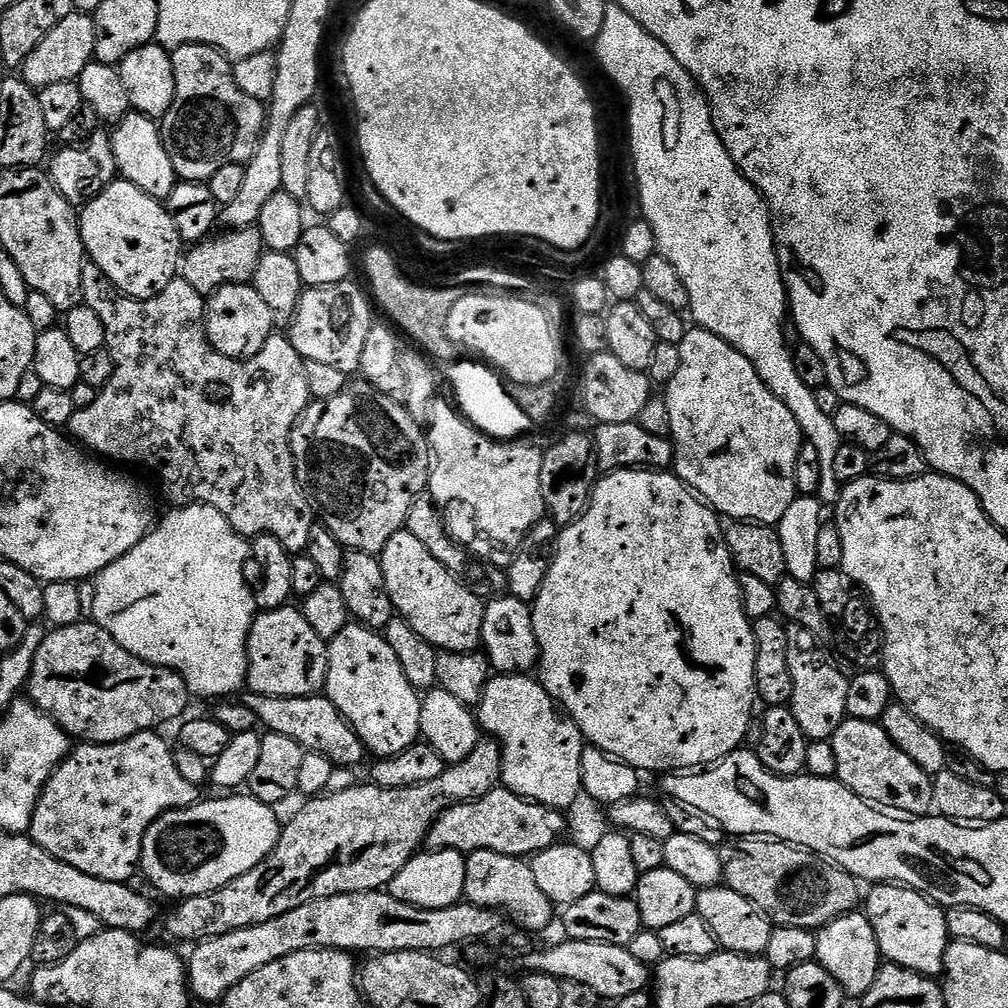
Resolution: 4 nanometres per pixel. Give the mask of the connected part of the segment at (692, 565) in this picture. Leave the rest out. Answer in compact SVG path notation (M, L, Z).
M623 468L617 472L610 472L601 475L596 481L592 497L588 503L588 508L572 524L561 527L554 541L556 553L553 551L550 556L546 582L542 582L542 590L538 594L535 604L531 605L532 621L534 622L534 634L540 647L540 658L538 661L538 679L543 684L545 690L549 692L556 701L557 705L573 722L580 728L580 733L584 735L585 741L593 748L600 748L608 753L609 756L615 756L624 764L629 764L632 768L639 770L641 773L660 772L667 774L681 770L700 770L705 766L717 764L718 761L724 760L731 752L737 751L744 740L744 735L748 732L748 723L752 720L752 707L758 704L758 693L756 690L756 675L754 674L754 662L756 661L756 639L752 633L753 621L749 620L748 615L744 612L742 598L740 597L740 582L738 579L738 569L732 562L732 555L728 549L728 537L726 535L725 525L721 517L711 508L700 508L700 497L688 487L687 484L680 481L679 476L668 470L649 470L646 468Z

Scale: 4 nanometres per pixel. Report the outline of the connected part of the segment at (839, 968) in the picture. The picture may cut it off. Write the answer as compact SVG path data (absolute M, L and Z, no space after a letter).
M857 910L831 920L827 926L816 932L816 941L818 950L815 963L821 964L832 975L834 982L838 982L838 986L844 991L845 997L863 998L866 990L874 986L874 978L882 967L878 938L870 926L867 915Z

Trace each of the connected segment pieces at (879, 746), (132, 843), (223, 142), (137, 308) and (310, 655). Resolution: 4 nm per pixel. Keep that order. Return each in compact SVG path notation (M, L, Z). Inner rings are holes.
M845 718L831 741L834 759L838 762L835 779L845 784L854 795L861 796L873 806L912 818L927 816L933 811L932 777L894 746L890 734L886 734L877 721Z
M154 730L142 731L138 734L134 734L130 738L126 738L122 742L118 742L117 744L90 744L84 742L81 743L81 748L80 745L73 747L72 751L68 753L68 757L64 759L64 761L60 765L57 766L56 773L52 775L52 777L50 778L50 782L44 788L44 793L40 795L40 801L38 802L38 806L34 810L34 818L32 819L32 826L30 829L32 840L34 842L38 842L38 846L42 846L42 850L46 850L50 854L54 854L54 858L62 858L62 862L70 862L70 866L78 866L78 870L82 870L82 874L94 874L94 878L106 878L106 882L118 882L119 884L129 883L129 881L133 879L132 876L134 874L137 875L138 865L141 858L141 851L143 849L143 842L145 840L145 834L149 830L149 826L151 826L153 822L155 822L162 815L162 813L172 812L174 809L188 808L190 805L197 803L200 798L200 794L198 794L198 792L200 792L199 787L188 782L186 778L182 777L181 772L178 771L178 768L176 766L176 758L173 747L169 746L169 744L160 736L160 734L161 733L158 733Z
M183 44L171 49L174 66L174 102L170 110L162 117L160 137L164 139L166 154L174 162L174 170L181 181L194 180L206 182L222 166L231 164L247 165L260 145L260 137L266 127L266 104L258 98L252 98L238 86L234 78L234 64L223 52L205 44Z
M88 262L82 270L82 294L84 295L83 304L90 306L90 310L94 310L98 318L102 318L102 326L106 326L104 346L114 358L116 365L110 382L106 382L106 386L97 391L94 402L90 402L90 406L85 408L77 408L74 418L70 418L67 431L71 439L87 449L89 453L105 461L115 462L117 465L145 464L156 475L165 498L170 502L169 505L183 506L189 501L198 504L213 504L226 518L226 522L230 522L230 526L239 536L245 538L273 536L278 538L278 542L282 542L282 546L286 546L288 552L307 553L310 530L314 523L314 509L308 497L305 496L304 489L300 487L300 479L296 476L296 463L292 457L292 431L296 429L296 425L300 423L305 410L308 409L312 395L310 382L306 382L306 361L298 354L298 350L294 350L292 341L287 335L272 335L266 342L266 346L262 346L262 350L249 360L235 360L226 358L226 354L218 354L218 350L214 350L214 346L208 340L208 331L204 321L206 298L198 294L198 290L194 290L194 286L190 286L190 282L186 282L183 278L172 280L166 286L166 290L162 290L154 298L139 300L119 292L110 282L110 278L102 274L97 264Z
M299 607L260 612L248 635L248 692L263 696L302 698L325 691L328 683L328 644L306 622Z

